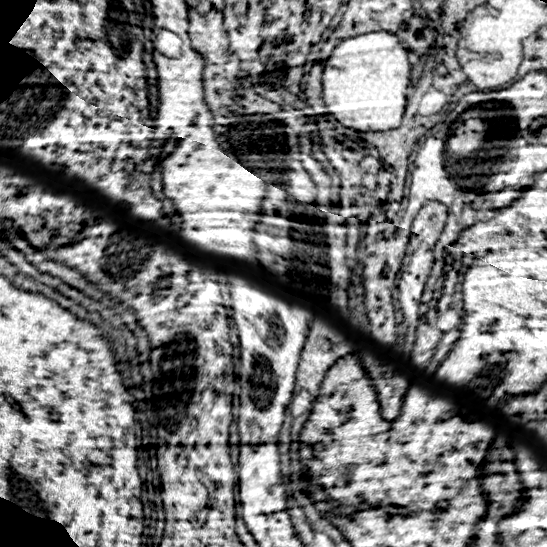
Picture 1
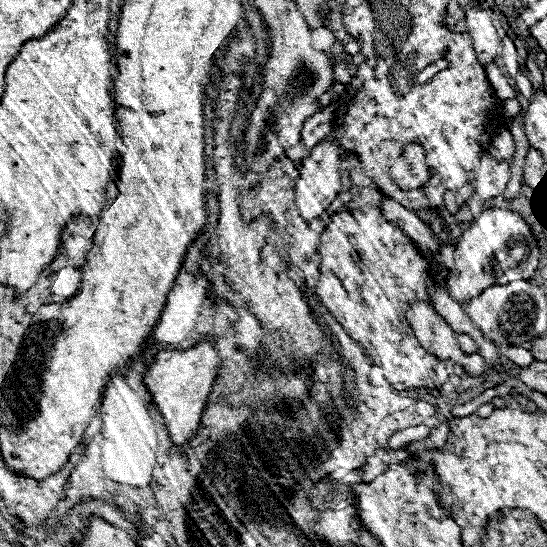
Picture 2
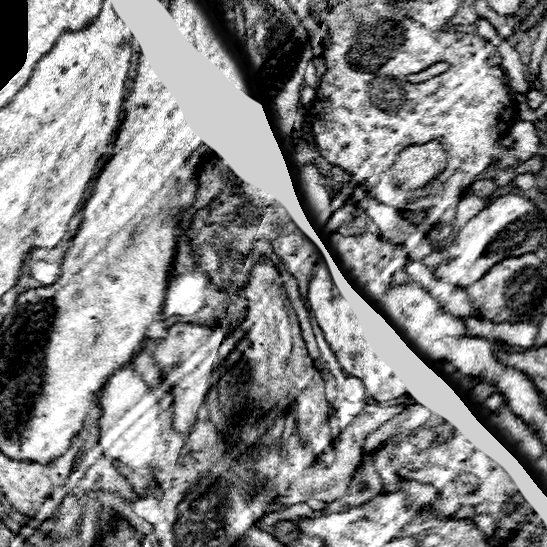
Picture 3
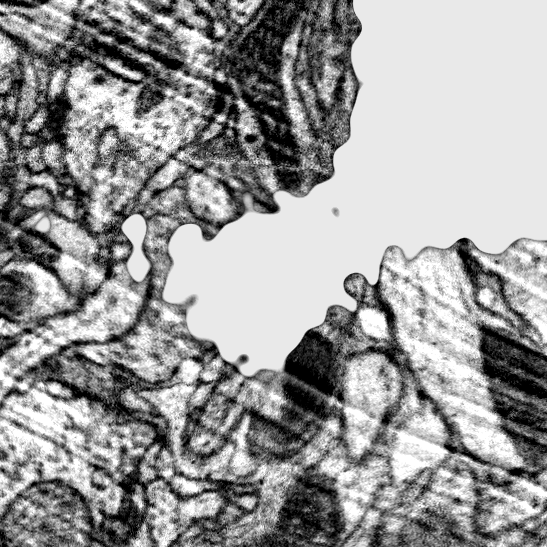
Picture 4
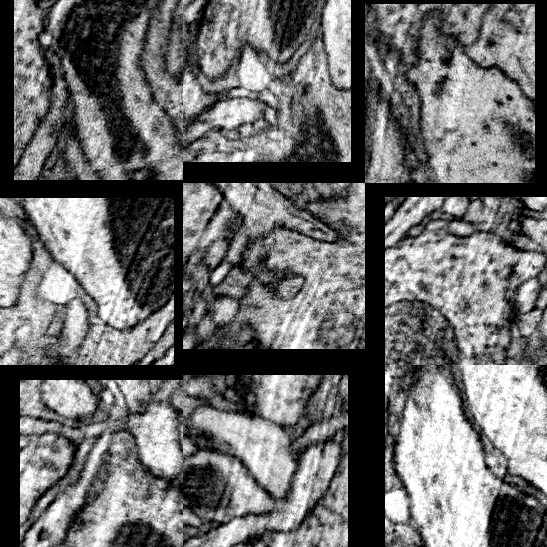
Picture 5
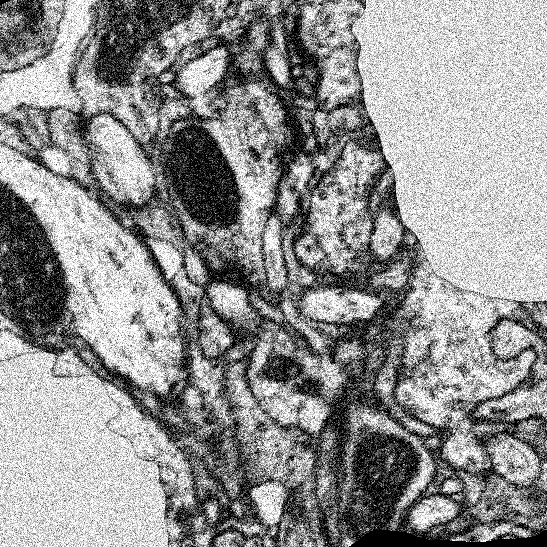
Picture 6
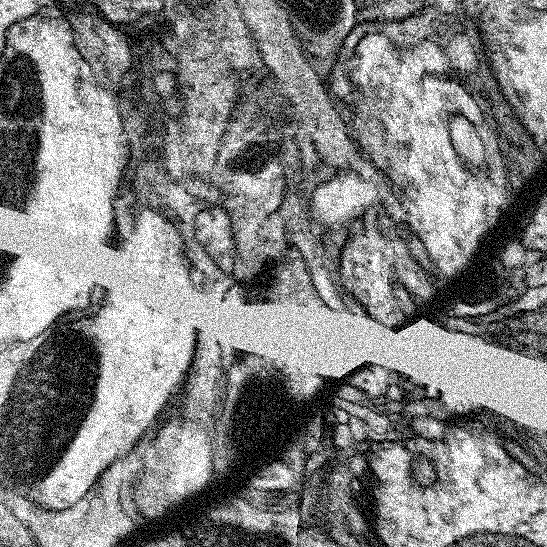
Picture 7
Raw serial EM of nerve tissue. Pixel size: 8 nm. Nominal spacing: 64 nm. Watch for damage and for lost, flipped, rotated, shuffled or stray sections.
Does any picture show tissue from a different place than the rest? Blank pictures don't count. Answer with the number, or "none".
1

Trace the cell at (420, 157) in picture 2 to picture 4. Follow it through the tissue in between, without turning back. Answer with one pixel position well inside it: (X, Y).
(108, 142)

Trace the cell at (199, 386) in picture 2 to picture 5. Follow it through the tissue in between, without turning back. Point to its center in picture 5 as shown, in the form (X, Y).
(4, 251)

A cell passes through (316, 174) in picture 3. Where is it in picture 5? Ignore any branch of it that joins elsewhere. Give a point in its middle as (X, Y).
(63, 389)

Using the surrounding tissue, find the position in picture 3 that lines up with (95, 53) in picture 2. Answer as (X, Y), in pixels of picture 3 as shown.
(120, 41)

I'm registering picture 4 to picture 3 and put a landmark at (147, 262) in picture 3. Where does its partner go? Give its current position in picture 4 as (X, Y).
(399, 282)

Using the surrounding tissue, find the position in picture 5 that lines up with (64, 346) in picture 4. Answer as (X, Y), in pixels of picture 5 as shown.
(254, 540)

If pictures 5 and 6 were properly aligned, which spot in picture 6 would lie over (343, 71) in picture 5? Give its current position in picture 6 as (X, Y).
(113, 136)

